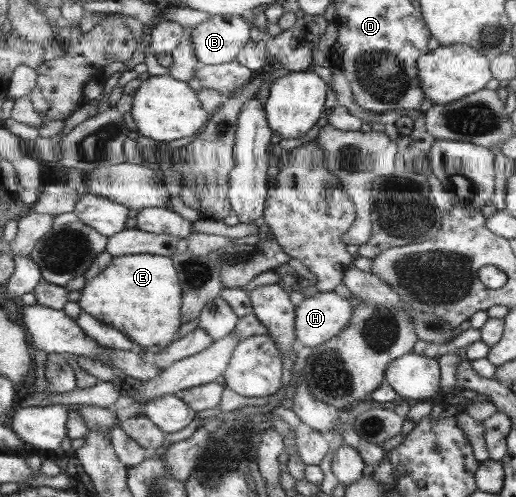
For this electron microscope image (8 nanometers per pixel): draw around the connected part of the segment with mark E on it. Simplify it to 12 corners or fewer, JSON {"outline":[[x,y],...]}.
{"outline":[[114,257],[77,304],[146,348],[177,338],[171,257]]}

